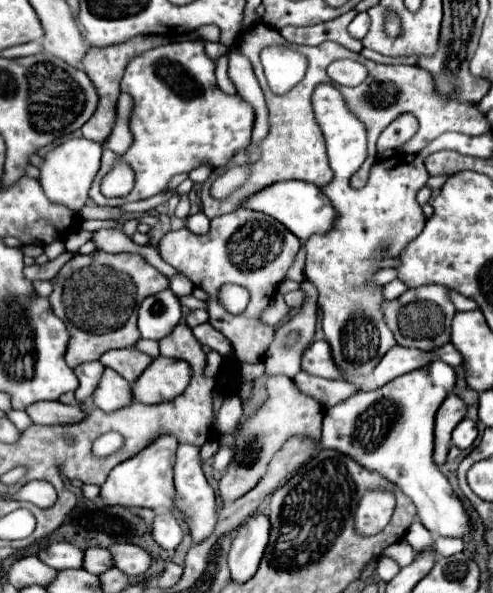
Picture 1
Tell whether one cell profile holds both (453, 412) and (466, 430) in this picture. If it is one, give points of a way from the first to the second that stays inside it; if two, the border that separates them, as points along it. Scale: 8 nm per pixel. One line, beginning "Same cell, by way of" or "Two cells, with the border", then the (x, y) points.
Two cells, with the border (451, 443), (453, 429), (455, 429), (455, 427), (466, 416)

